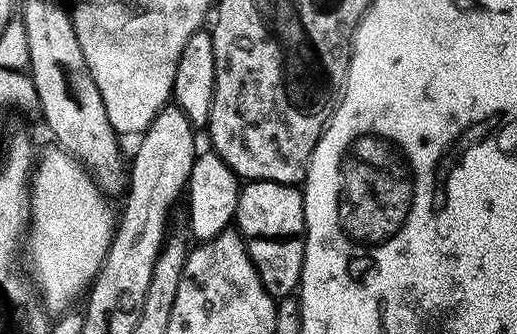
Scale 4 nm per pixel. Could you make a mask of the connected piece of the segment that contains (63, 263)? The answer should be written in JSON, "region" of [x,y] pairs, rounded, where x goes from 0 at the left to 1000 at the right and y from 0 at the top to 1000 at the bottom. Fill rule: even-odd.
{"region":[[[110,428],[93,431],[83,452],[75,452],[60,518],[58,671],[62,701],[66,689],[66,796],[74,805],[74,832],[89,853],[91,874],[104,889],[106,910],[120,916],[126,904],[139,901],[151,877],[157,883],[193,814],[213,725],[221,716],[224,641],[222,632],[221,641],[213,632],[211,611],[197,596],[199,572],[186,554],[172,509]]]}

